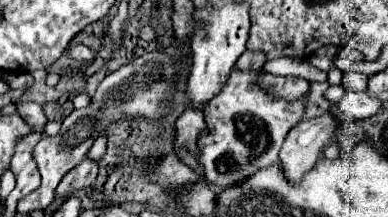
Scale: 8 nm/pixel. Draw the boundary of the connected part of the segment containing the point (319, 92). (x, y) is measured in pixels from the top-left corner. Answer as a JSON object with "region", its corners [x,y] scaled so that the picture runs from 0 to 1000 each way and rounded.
{"region":[[[843,373],[802,382],[802,438],[796,438],[796,484],[791,484],[791,512],[786,512],[786,548],[817,539],[817,530],[838,521],[853,493],[853,465],[838,447],[843,401],[848,401]]]}

